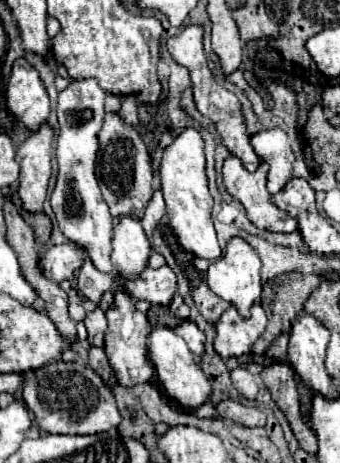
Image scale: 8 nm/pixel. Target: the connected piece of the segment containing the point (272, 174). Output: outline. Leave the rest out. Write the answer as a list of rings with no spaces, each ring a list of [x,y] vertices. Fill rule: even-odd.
[[[278,127],[262,129],[250,137],[250,145],[256,151],[256,155],[270,165],[266,185],[268,191],[270,193],[282,191],[282,187],[292,177],[292,161],[294,161],[286,133]]]

